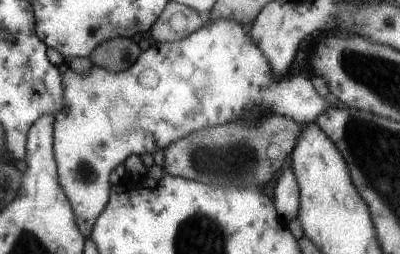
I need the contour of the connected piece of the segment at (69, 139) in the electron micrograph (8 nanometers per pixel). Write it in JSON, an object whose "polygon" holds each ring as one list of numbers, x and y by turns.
{"polygon":[[231,18,204,23,199,30,175,42,151,42,150,45,127,70,109,72,95,68,91,78,89,72,87,78,83,78,79,70,70,68,63,74,67,110,63,110,63,114,55,119,54,155,58,161,59,182,71,206,74,206,79,230,88,237,99,213,111,198,111,174,115,174,115,167,131,154,143,156,164,151,167,146,194,130,241,121,251,106,261,106,266,114,285,116,299,124,314,122,327,108,340,106,334,96,321,96,311,80,305,80,303,76,290,73,281,80,275,80,263,50,251,42,251,32,247,36,247,30]]}

